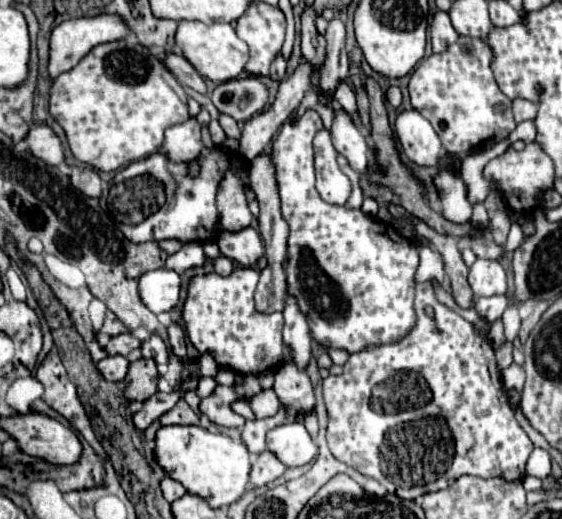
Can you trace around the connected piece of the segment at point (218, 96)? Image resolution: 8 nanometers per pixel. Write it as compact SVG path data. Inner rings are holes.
M249 75L217 85L211 93L211 101L221 113L237 121L247 121L267 107L269 89L259 77Z

